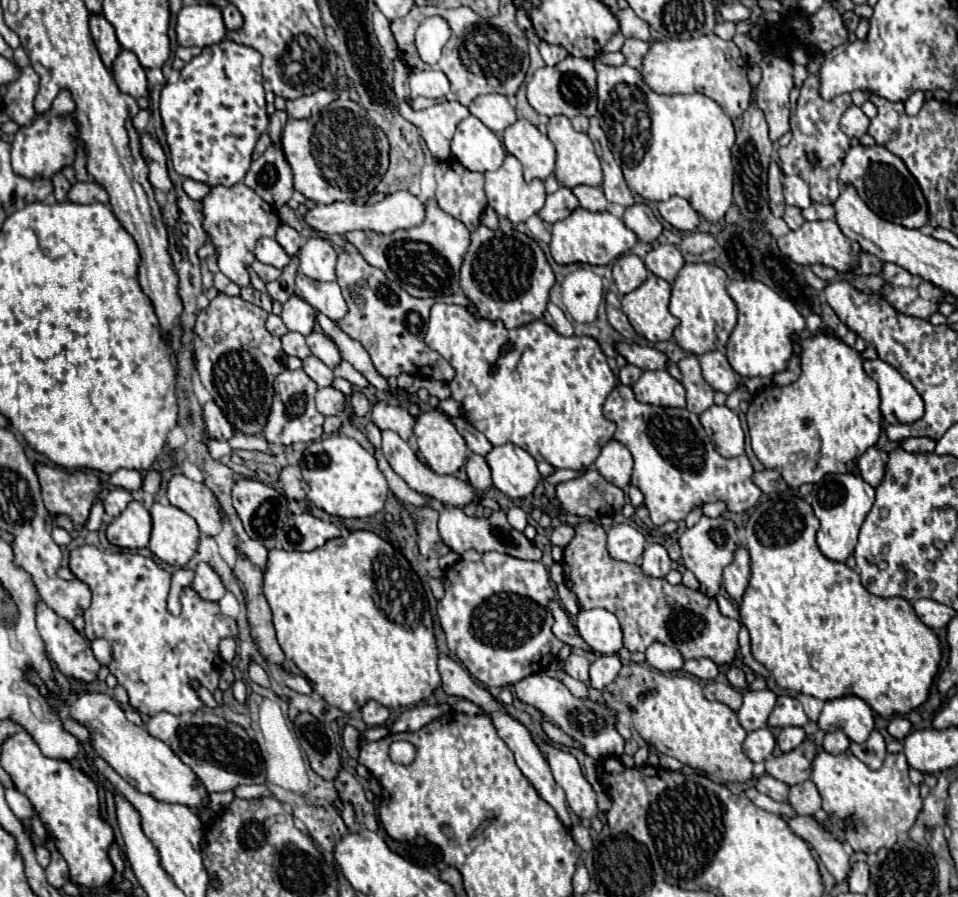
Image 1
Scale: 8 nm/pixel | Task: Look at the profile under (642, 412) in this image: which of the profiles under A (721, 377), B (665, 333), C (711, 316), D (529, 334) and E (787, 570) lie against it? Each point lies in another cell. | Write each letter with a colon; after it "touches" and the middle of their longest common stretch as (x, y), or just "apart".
A: apart
B: apart
C: apart
D: touches (604, 415)
E: touches (755, 504)

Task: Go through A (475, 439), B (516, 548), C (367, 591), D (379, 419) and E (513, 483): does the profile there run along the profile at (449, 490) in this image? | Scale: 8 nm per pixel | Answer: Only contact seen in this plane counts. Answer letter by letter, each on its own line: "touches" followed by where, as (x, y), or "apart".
A: apart
B: touches (450, 505)
C: apart
D: touches (397, 433)
E: apart

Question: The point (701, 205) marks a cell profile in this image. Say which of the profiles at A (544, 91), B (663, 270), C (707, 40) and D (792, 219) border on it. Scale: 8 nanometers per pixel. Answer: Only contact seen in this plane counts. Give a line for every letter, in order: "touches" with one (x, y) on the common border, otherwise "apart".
A: touches (596, 86)
B: apart
C: touches (685, 93)
D: apart

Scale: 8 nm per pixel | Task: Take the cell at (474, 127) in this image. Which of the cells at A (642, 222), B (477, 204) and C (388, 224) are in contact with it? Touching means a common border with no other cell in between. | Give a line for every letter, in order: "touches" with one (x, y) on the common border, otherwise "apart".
A: apart
B: touches (466, 167)
C: apart

